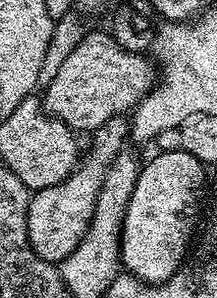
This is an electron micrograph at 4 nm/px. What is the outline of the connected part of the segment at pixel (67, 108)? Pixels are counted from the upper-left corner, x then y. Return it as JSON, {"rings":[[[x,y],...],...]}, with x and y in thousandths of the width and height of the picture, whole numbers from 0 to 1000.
{"rings":[[[488,97],[438,101],[424,114],[387,111],[272,225],[244,275],[194,305],[189,339],[212,379],[276,396],[332,436],[438,436],[452,423],[488,426],[507,396],[618,372],[719,275],[724,235],[691,191],[558,161]]]}

